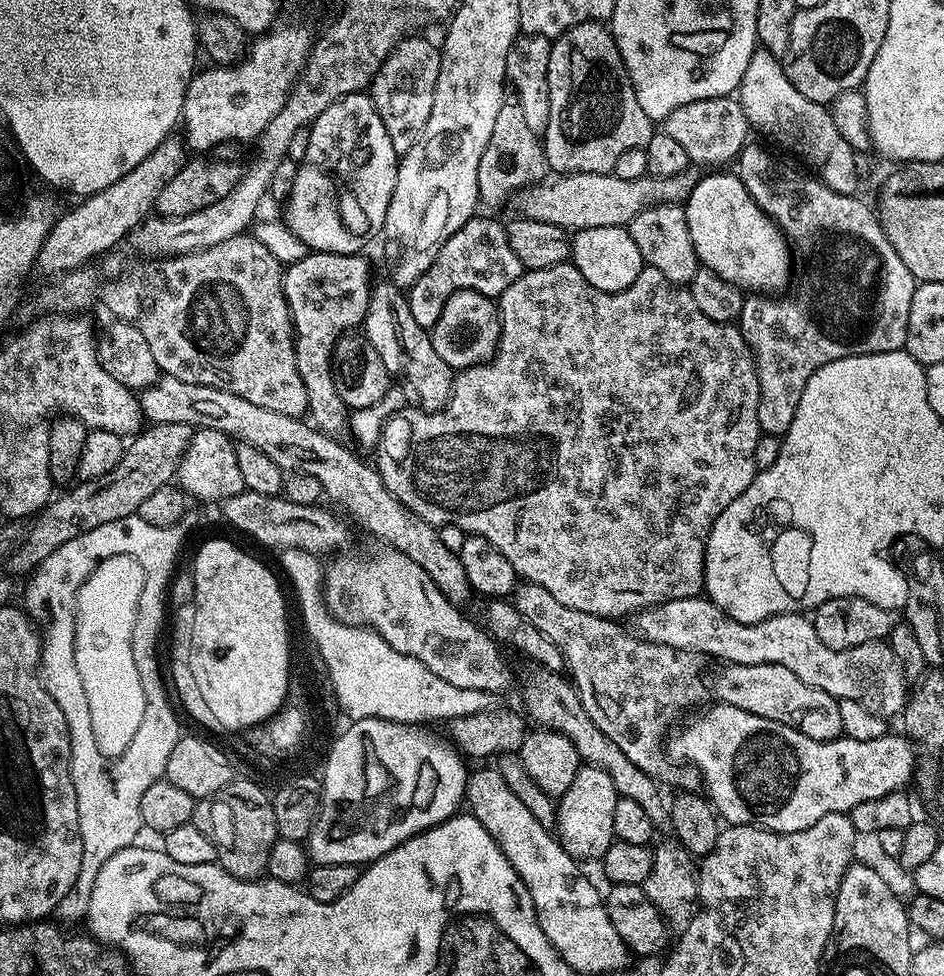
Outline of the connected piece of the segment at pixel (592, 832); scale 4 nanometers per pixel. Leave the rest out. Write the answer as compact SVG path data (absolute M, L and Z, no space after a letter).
M584 764L580 767L578 774L574 774L574 782L570 782L570 790L566 790L566 794L559 796L554 832L562 847L577 862L603 861L606 850L610 850L614 839L614 806L617 799L614 778L610 778L606 770L595 768L592 764Z

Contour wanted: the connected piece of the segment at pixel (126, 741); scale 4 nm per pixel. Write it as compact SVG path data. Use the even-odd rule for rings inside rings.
M115 556L100 563L76 592L74 609L74 662L78 666L78 678L82 678L82 690L86 690L86 706L90 710L92 737L102 755L120 756L134 742L138 726L142 726L142 714L146 710L146 698L142 690L142 678L138 678L138 666L134 666L132 631L138 610L138 598L142 598L144 571L134 558Z

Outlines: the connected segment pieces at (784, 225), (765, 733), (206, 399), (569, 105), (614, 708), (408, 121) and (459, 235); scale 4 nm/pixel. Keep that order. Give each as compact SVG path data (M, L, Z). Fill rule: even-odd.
M755 142L745 144L738 157L738 175L754 202L776 221L784 233L798 271L791 285L792 296L786 294L745 295L738 327L742 338L752 349L758 374L758 426L765 436L781 438L790 430L802 390L810 382L810 374L826 362L847 356L865 356L871 352L898 352L904 348L910 318L910 302L918 281L906 270L906 262L898 258L894 246L886 238L880 217L859 200L859 195L847 196L835 192L815 175L799 172L780 160L775 160Z
M719 702L713 705L713 708L705 707L701 716L694 717L673 738L672 752L680 760L689 760L700 771L704 779L703 791L721 817L733 812L739 823L753 823L764 830L769 828L767 831L772 834L801 832L814 826L818 818L826 818L826 814L851 813L852 808L862 802L907 789L907 784L913 783L918 752L907 735L889 734L882 738L870 738L870 742L847 738L815 740L806 738L806 734L782 722L750 714L750 710L738 710L738 706Z
M161 375L155 384L143 389L139 393L139 397L140 411L144 413L145 421L154 424L182 422L189 424L193 430L197 428L218 430L231 436L233 441L250 444L258 450L262 450L262 454L266 454L266 458L270 458L270 462L274 462L283 468L285 473L301 472L310 478L318 478L318 482L322 482L324 487L324 495L329 501L332 499L334 503L341 504L362 527L380 538L381 542L384 543L381 545L387 546L391 551L406 554L406 558L418 562L418 566L422 566L422 570L426 570L426 574L430 574L433 582L445 592L453 604L464 606L468 599L473 598L474 591L468 581L460 557L454 551L453 545L451 548L436 533L439 532L437 525L418 518L418 514L414 514L409 508L402 506L402 502L398 502L398 498L386 488L375 467L369 461L367 464L366 461L359 460L346 445L336 441L339 439L335 435L320 431L307 419L299 416L287 416L286 414L278 414L278 410L266 410L266 406L254 406L254 402L246 402L246 398L238 398L238 394L230 394L230 390L225 388L215 388L213 384L182 382L173 376Z
M587 20L552 40L548 85L550 118L542 143L547 167L553 173L611 173L625 150L645 148L650 142L654 122L638 106L616 40L603 23Z
M521 583L512 603L559 649L583 709L598 730L606 734L638 770L661 781L682 783L683 774L672 772L664 761L660 743L664 740L664 731L679 712L705 703L706 680L700 677L700 664L696 661L699 659L681 648L655 644L628 630L623 632L615 619L570 610L537 584Z
M412 34L400 41L382 66L378 74L372 79L370 85L370 95L382 122L386 126L386 134L390 134L390 142L394 146L397 154L403 154L418 142L418 134L426 126L426 118L430 118L430 106L434 106L434 94L436 93L436 83L438 82L438 70L440 69L440 49L428 40L419 40L419 35Z
M477 214L444 243L442 250L438 250L438 258L430 262L430 270L407 289L408 312L414 314L418 326L430 330L438 322L438 314L442 314L442 306L446 306L450 294L458 290L474 290L483 296L499 298L525 270L524 264L518 262L518 254L510 250L507 227Z

